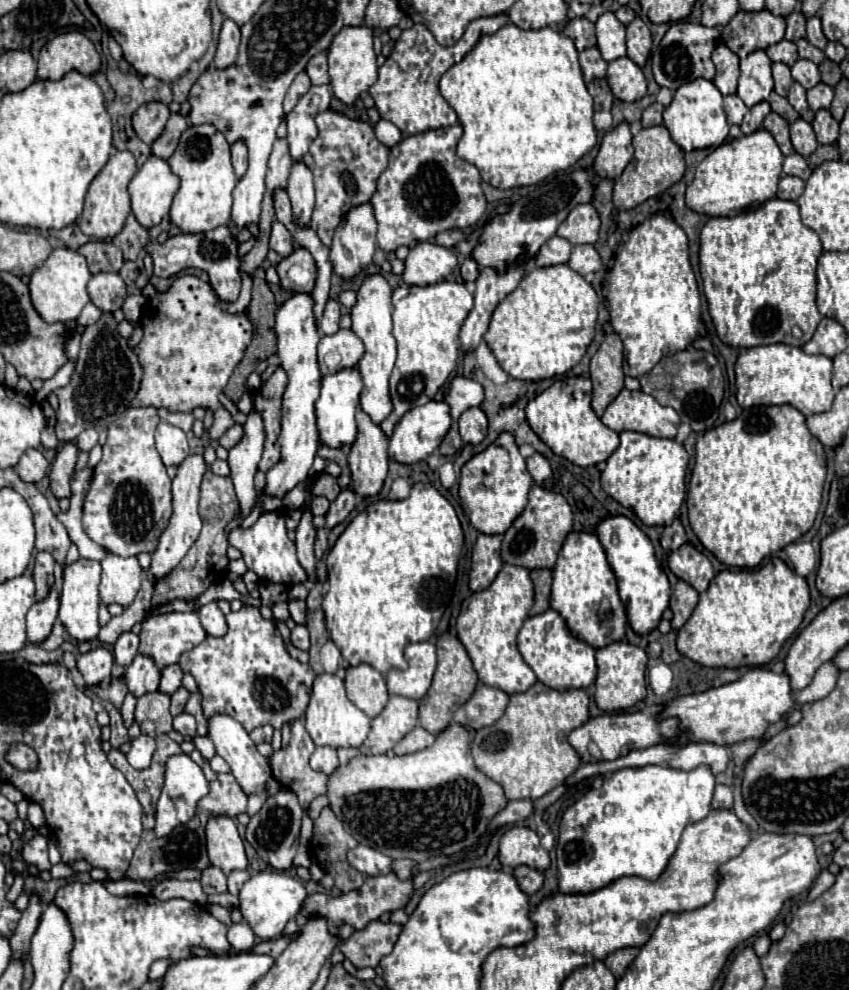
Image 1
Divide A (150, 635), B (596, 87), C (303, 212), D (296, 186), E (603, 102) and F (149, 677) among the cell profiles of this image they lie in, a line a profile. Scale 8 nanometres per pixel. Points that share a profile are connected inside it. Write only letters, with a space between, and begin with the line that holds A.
A
B E
C D
F

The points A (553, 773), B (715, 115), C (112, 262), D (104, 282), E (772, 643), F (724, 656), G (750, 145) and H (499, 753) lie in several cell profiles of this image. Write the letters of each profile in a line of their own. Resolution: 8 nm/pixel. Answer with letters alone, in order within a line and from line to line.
A H
B
C
D
E F
G

